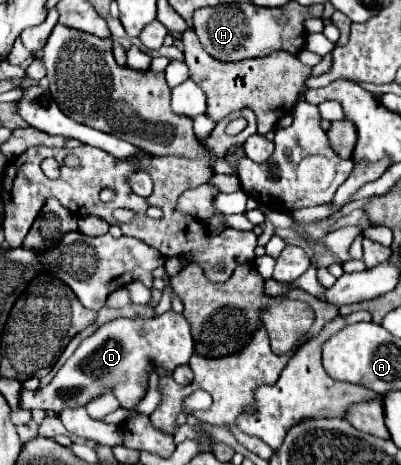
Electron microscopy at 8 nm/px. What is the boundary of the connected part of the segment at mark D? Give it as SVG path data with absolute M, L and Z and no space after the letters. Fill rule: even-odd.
M173 311L149 319L113 319L81 341L49 385L39 387L37 391L21 391L23 409L49 409L61 413L63 409L85 407L105 393L113 393L123 409L135 409L145 397L149 373L155 367L173 371L177 365L187 363L191 355L193 339L189 323Z

